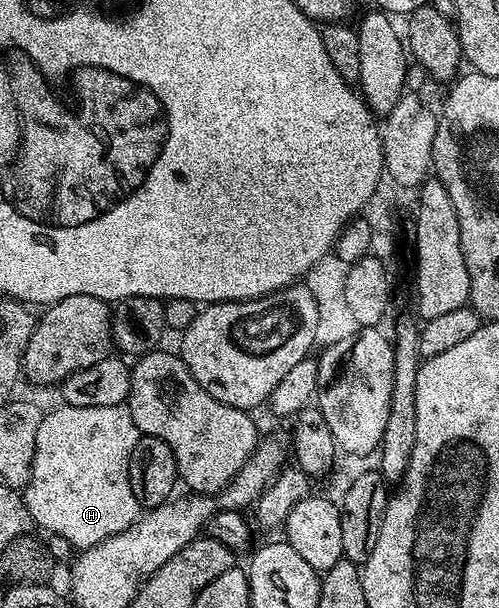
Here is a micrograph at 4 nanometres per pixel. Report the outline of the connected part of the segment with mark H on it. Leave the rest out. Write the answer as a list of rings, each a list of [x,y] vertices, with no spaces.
[[[59,404],[56,410],[47,410],[43,415],[39,429],[37,430],[36,452],[33,456],[32,476],[27,486],[22,491],[23,502],[27,506],[30,514],[30,521],[35,526],[39,525],[41,529],[47,530],[48,535],[56,534],[57,536],[65,536],[65,540],[69,540],[72,547],[86,548],[88,546],[96,546],[101,544],[101,540],[105,540],[109,536],[117,536],[125,528],[129,528],[139,519],[141,507],[137,496],[131,487],[131,477],[129,476],[129,460],[133,456],[133,448],[140,438],[139,424],[133,420],[133,416],[127,410],[126,405],[110,406],[109,408],[77,408],[76,406],[68,406]]]

